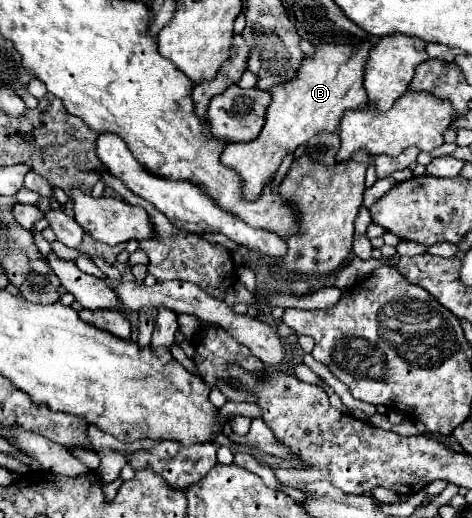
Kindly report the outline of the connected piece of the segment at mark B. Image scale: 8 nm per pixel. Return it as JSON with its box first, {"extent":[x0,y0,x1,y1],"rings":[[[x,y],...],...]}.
{"extent":[220,43,372,199],"rings":[[[318,43],[312,55],[304,55],[294,79],[270,89],[272,103],[266,111],[262,133],[248,143],[230,143],[220,157],[224,165],[240,173],[246,199],[256,199],[262,193],[264,183],[276,173],[282,159],[298,145],[306,145],[320,131],[338,131],[344,111],[366,105],[368,95],[362,81],[370,47],[372,43],[360,43],[356,47]]]}

